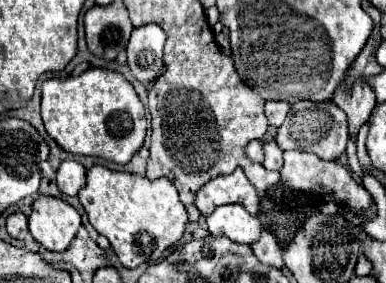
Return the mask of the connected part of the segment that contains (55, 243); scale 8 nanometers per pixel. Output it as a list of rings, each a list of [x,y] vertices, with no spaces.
[[[38,197],[28,221],[32,237],[48,251],[66,251],[82,225],[80,213],[58,197]]]

